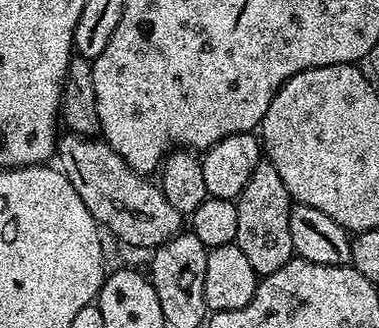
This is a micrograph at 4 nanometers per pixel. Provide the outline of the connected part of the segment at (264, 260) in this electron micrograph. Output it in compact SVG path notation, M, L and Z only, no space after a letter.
M268 160L261 161L255 172L251 172L247 188L243 188L235 201L239 212L239 232L235 244L243 256L247 256L251 268L255 268L257 275L264 276L286 266L295 256L289 223L291 199L283 180L279 180L279 172L275 172Z

